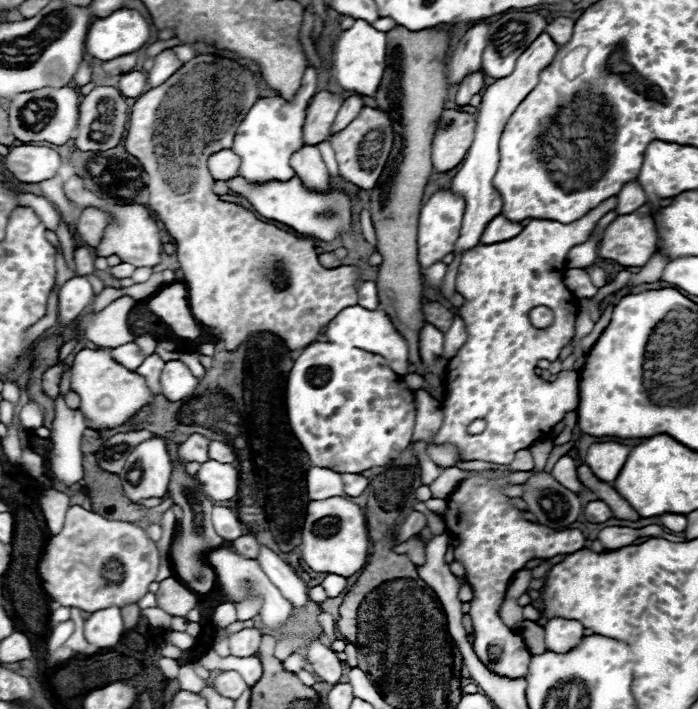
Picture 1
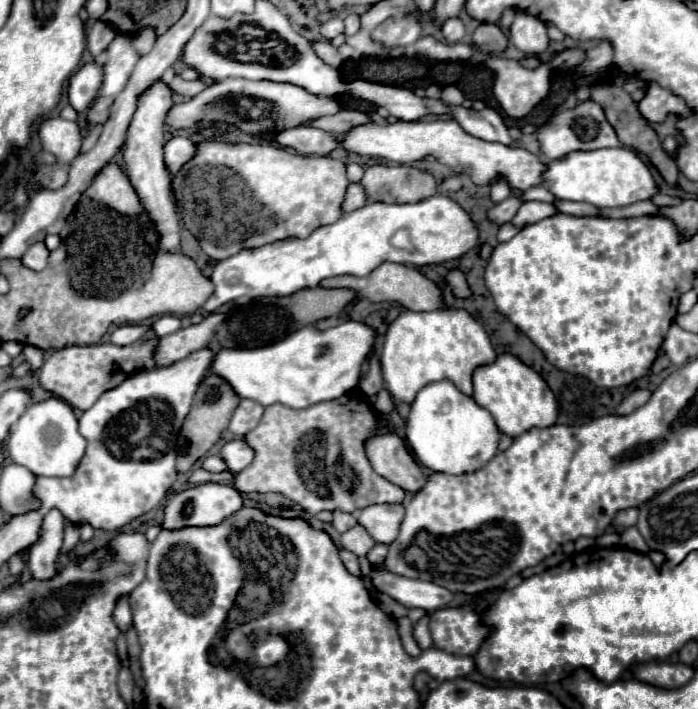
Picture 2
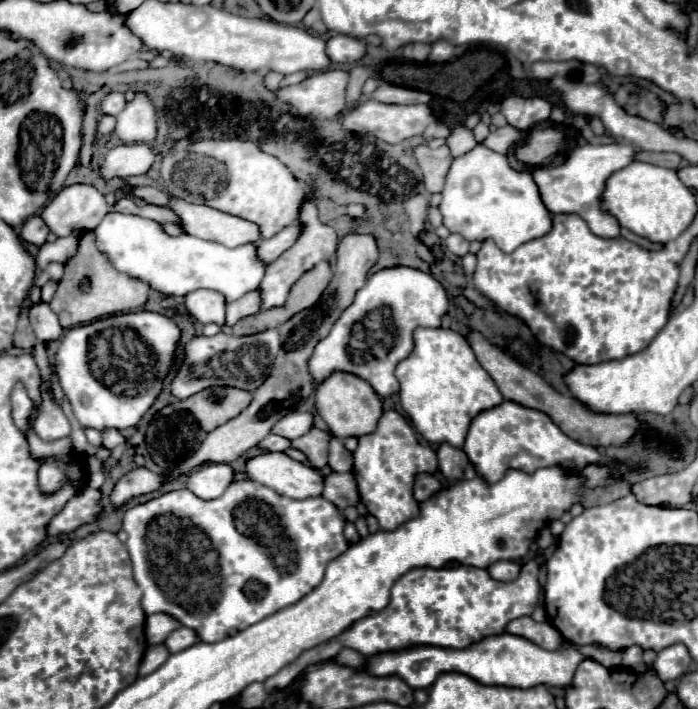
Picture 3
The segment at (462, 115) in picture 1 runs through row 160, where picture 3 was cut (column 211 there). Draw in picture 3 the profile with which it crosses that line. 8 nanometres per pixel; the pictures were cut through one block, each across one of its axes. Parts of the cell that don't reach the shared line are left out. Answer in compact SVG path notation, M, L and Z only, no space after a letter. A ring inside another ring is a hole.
M348 234L348 236L344 236L340 240L338 252L336 252L334 278L328 284L328 288L324 290L324 294L320 296L320 300L312 308L306 308L306 310L294 314L288 322L284 322L278 328L280 336L282 336L282 348L278 352L278 358L274 360L274 370L270 372L266 382L252 394L254 400L250 402L250 406L246 410L242 410L236 418L232 418L230 422L212 430L206 436L206 440L202 442L202 446L198 448L198 452L190 460L186 460L184 466L176 468L172 472L172 476L160 476L160 474L150 472L148 468L136 468L136 470L124 474L112 490L112 496L110 496L112 502L116 506L120 506L120 504L124 504L126 500L130 500L138 494L152 492L152 490L160 488L162 482L166 482L170 478L176 478L182 472L186 472L186 470L190 470L190 468L194 468L202 462L224 462L224 464L228 464L228 462L236 460L242 452L256 446L262 438L266 438L266 434L270 434L272 426L280 418L284 418L286 414L296 412L296 410L308 410L308 406L310 406L308 402L312 400L314 390L316 390L316 386L314 386L316 382L314 382L314 378L310 376L310 370L308 370L308 360L314 352L314 346L322 338L326 338L326 334L332 330L334 322L350 306L350 302L354 300L354 294L364 286L366 274L376 264L376 260L378 260L378 248L376 248L376 240L372 236L368 236L368 234Z

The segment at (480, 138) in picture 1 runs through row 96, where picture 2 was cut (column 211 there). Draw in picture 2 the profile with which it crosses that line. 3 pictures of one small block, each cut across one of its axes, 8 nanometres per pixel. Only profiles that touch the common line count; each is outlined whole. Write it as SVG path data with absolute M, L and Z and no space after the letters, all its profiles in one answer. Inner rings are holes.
M214 482L192 486L192 488L178 492L170 498L164 528L176 530L176 528L182 528L182 526L214 526L214 524L222 522L224 518L228 518L230 514L234 514L236 510L240 510L242 504L244 504L242 496L234 486L214 484Z

